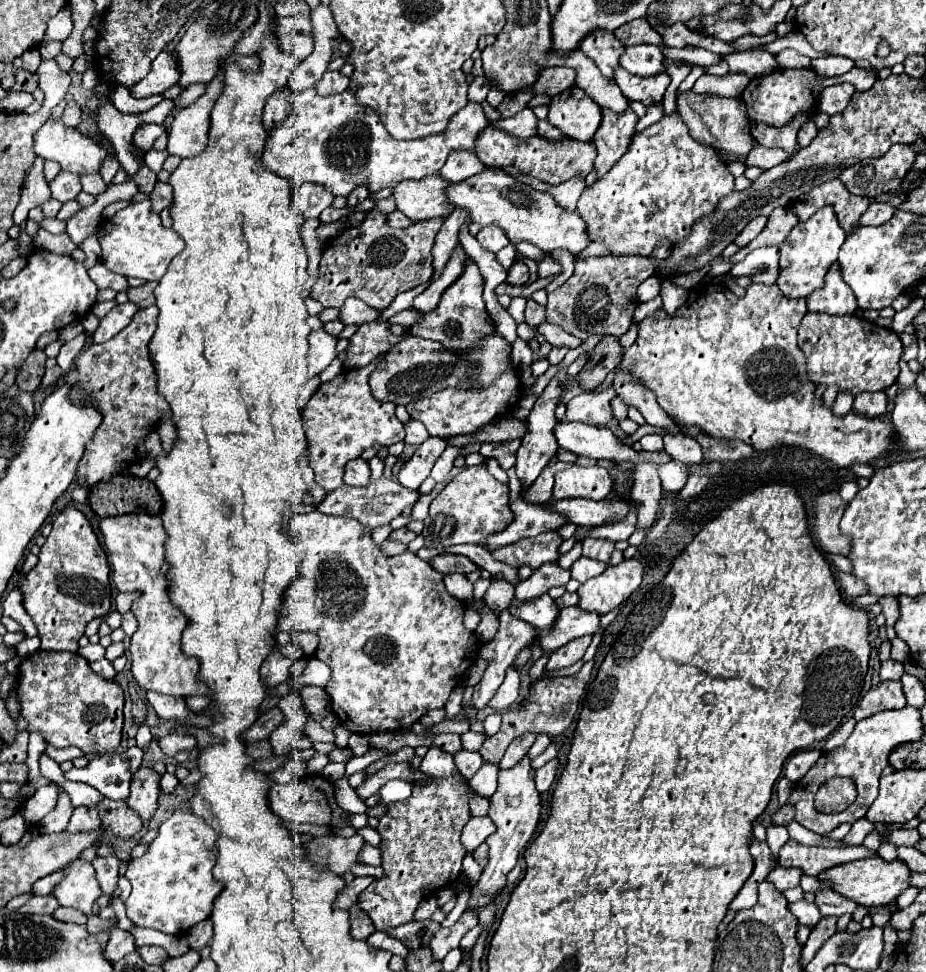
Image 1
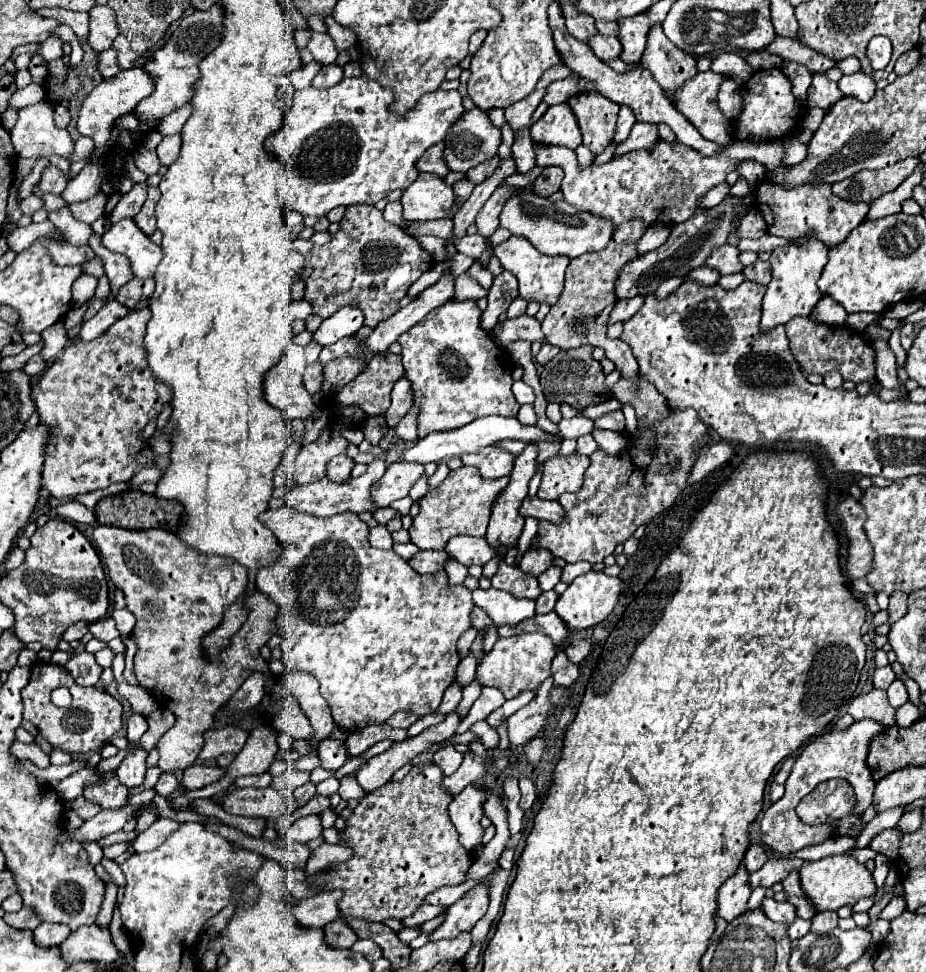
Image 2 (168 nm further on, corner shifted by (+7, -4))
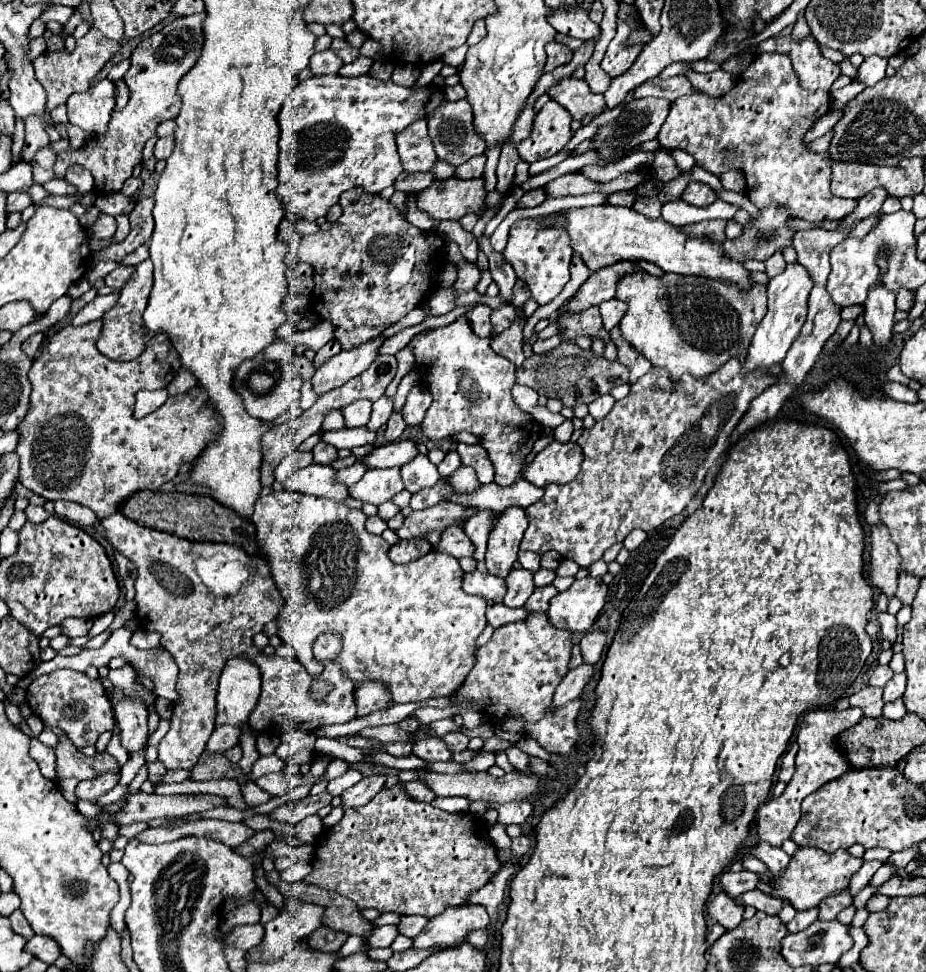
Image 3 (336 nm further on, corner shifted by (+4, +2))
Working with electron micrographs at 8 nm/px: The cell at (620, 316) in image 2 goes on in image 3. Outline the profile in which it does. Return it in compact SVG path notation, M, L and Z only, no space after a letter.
M609 299L609 301L599 305L599 313L603 319L605 331L611 331L615 325L619 325L621 317L625 315L625 303L617 301L617 299Z

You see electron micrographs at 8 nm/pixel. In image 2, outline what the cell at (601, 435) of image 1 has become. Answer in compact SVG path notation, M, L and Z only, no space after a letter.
M480 417L476 421L472 421L470 425L464 425L462 429L452 429L446 433L430 433L424 439L418 439L414 443L414 447L410 447L404 455L402 461L418 461L418 463L438 463L438 461L448 461L452 457L460 457L462 453L476 453L478 449L486 449L486 447L494 447L502 441L522 441L522 443L552 443L552 445L560 445L562 437L560 435L552 435L544 429L540 429L538 425L522 425L516 417Z

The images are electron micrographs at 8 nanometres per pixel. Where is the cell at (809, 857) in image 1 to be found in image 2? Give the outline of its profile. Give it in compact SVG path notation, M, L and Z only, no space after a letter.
M772 857L764 863L764 867L756 873L750 875L750 885L752 887L772 887L774 883L786 879L786 873L790 873L790 869L798 869L804 865L806 861L804 859L798 859L798 857Z

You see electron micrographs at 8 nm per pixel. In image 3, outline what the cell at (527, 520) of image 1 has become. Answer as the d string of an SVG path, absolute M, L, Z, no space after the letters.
M449 527L449 531L441 533L441 539L437 545L433 545L433 549L461 559L461 557L471 557L475 551L475 545L471 543L471 539L465 535L463 529Z

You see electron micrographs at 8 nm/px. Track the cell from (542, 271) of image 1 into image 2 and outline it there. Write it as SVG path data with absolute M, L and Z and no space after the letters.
M510 237L502 245L494 247L494 255L500 259L504 269L508 269L516 275L518 285L520 285L520 297L526 301L538 301L538 303L546 301L548 305L552 305L558 299L558 293L564 289L564 271L570 263L568 257L544 255L538 249L534 249L534 245L530 245L530 241L526 241L522 237Z

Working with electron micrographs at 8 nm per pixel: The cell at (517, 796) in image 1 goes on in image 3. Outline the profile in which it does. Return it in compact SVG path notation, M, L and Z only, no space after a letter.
M461 905L447 907L441 915L433 917L421 935L413 939L415 949L449 949L459 947L469 931L485 929L489 925L489 915L483 905Z

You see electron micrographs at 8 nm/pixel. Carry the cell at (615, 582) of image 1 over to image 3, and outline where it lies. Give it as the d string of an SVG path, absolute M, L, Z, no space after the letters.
M601 577L575 579L575 583L567 591L551 599L547 619L557 629L581 633L593 625L605 601L607 585L601 583Z

